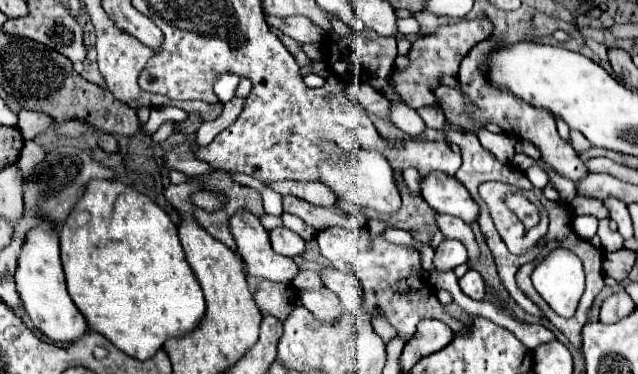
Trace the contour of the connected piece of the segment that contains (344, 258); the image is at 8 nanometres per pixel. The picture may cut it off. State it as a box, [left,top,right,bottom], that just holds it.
[317,228,465,340]

